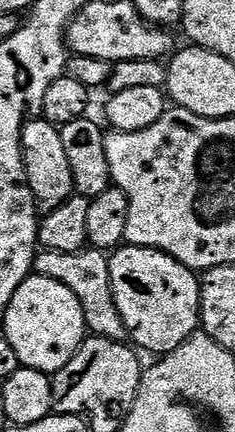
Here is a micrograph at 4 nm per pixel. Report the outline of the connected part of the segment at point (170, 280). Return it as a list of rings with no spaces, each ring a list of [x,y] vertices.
[[[122,245],[109,255],[109,268],[115,305],[123,317],[128,338],[133,338],[142,352],[154,351],[157,357],[167,355],[198,330],[201,283],[190,267],[154,247]]]

